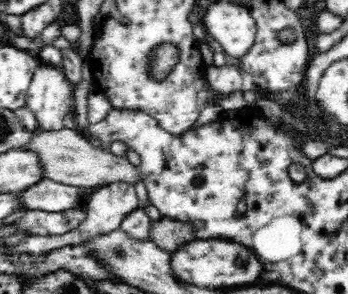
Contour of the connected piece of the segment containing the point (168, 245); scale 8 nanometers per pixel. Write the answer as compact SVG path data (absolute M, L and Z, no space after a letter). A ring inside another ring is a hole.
M168 217L153 221L149 236L150 241L155 242L169 253L173 253L196 239L198 238L195 237L192 223L172 220Z

